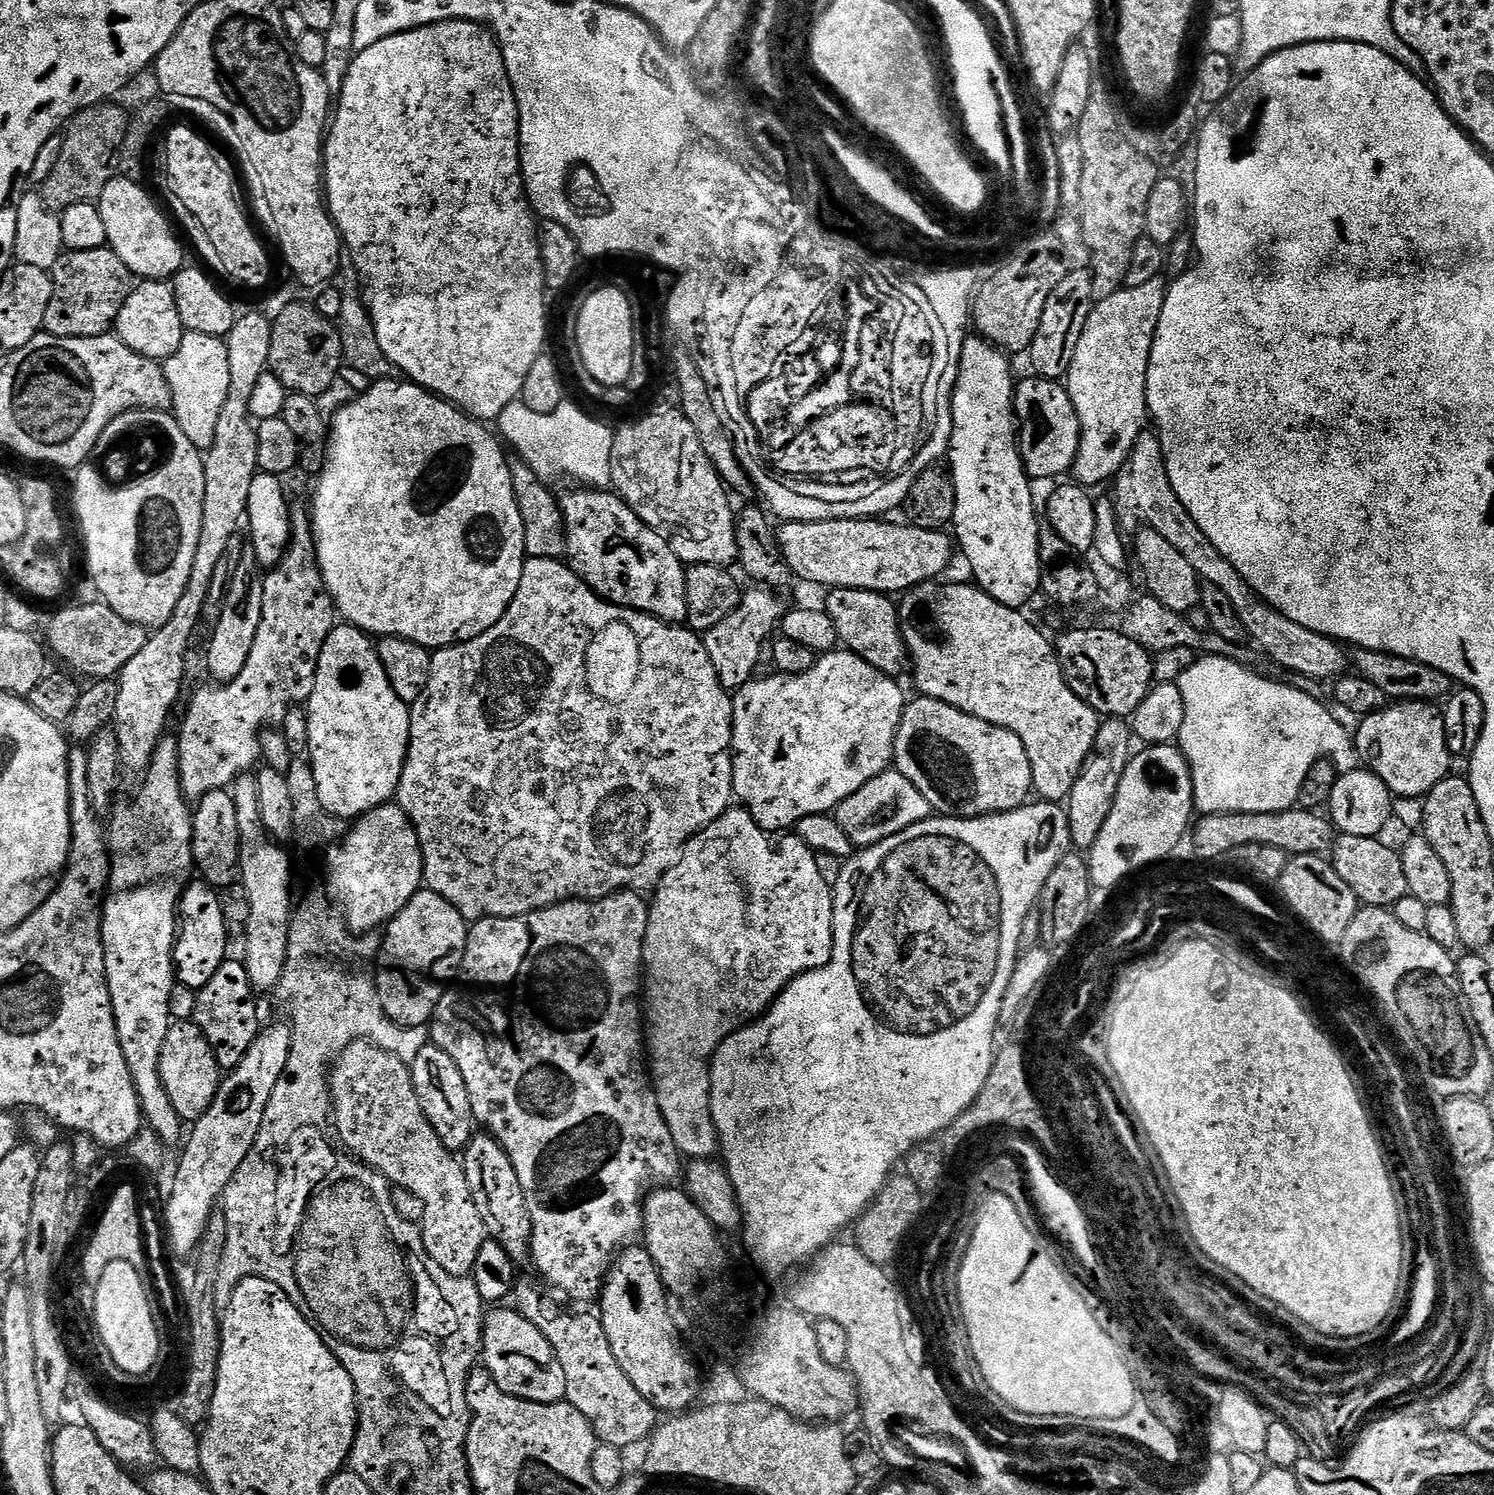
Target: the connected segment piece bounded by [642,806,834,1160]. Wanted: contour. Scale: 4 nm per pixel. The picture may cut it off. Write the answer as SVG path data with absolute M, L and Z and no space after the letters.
M733 806L714 822L710 822L710 826L703 828L698 835L689 838L680 852L680 861L662 877L654 889L654 895L656 897L651 897L648 910L648 933L644 939L642 965L642 976L646 981L646 1052L650 1057L650 1079L656 1090L662 1118L666 1118L666 1126L670 1126L670 1138L674 1138L681 1157L706 1160L715 1157L718 1152L716 1127L712 1121L712 1058L726 1037L733 1036L738 1029L745 1028L753 1020L759 1020L794 977L801 976L804 972L812 972L830 962L834 888L825 882L822 874L818 874L816 852L808 847L806 841L796 834L765 832L758 826L758 822L754 822L747 807Z

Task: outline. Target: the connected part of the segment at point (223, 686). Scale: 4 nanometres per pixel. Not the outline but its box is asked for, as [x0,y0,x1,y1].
[178,503,338,802]

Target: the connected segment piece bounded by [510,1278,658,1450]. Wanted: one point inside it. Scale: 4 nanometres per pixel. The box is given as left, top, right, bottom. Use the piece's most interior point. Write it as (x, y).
(596, 1386)

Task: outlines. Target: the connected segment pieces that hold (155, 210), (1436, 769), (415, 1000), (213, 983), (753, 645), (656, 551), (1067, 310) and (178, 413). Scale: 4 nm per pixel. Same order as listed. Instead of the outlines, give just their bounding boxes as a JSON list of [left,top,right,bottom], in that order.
[[98,178,186,282],[1354,700,1452,798],[374,890,469,1028],[192,959,262,1070],[702,591,786,690],[560,486,687,625],[1030,267,1094,381],[162,331,230,450]]

